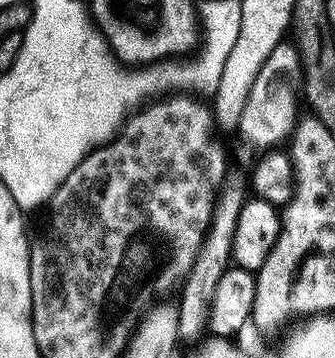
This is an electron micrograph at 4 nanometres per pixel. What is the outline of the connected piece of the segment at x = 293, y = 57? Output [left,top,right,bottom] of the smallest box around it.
[237,42,304,150]

